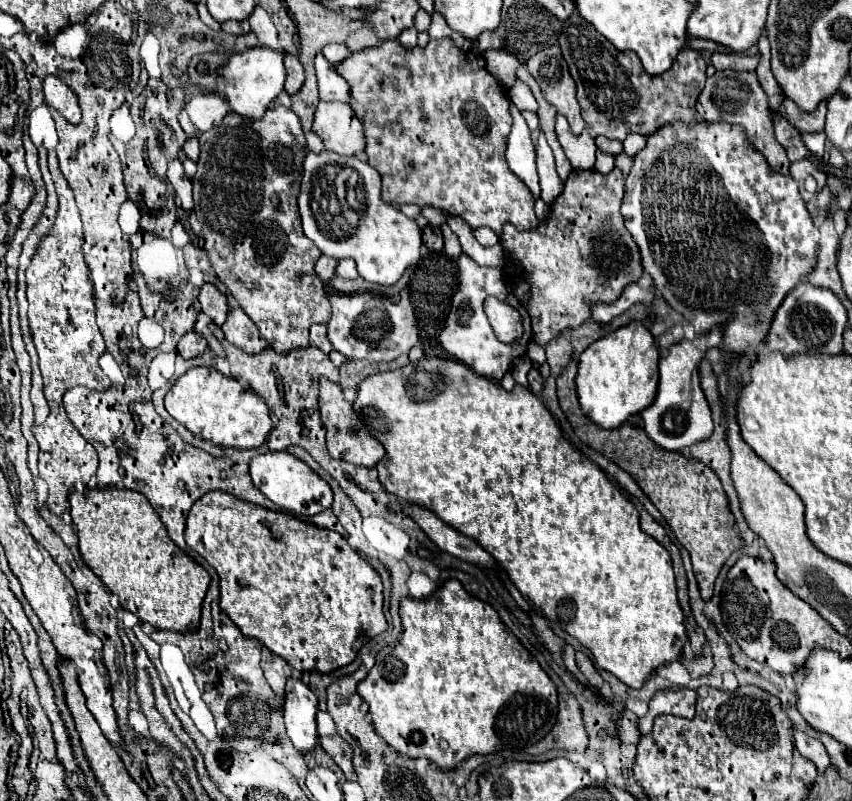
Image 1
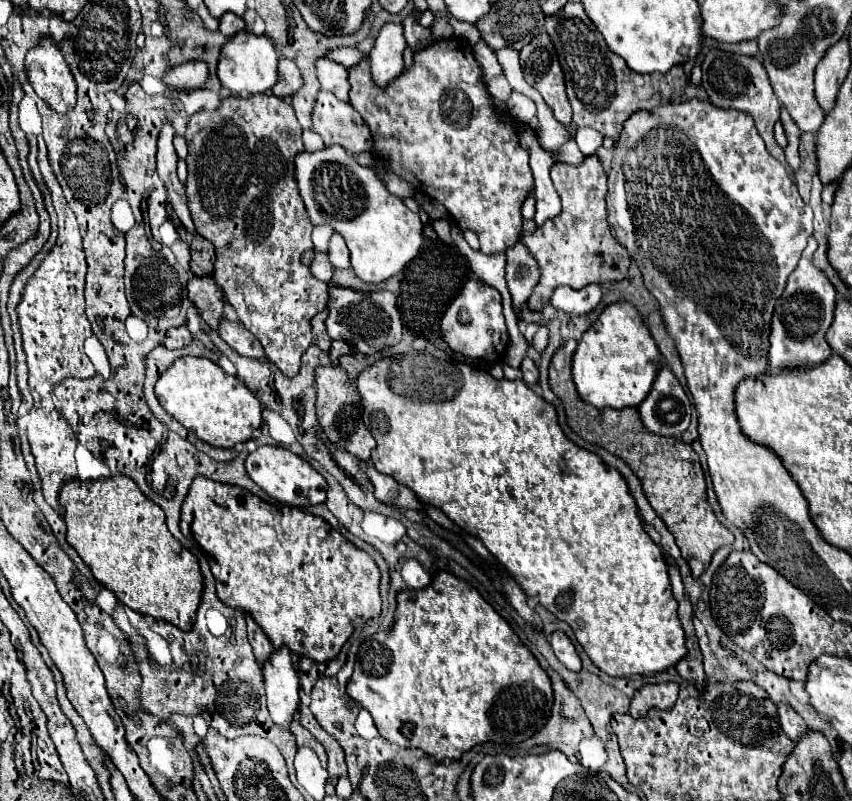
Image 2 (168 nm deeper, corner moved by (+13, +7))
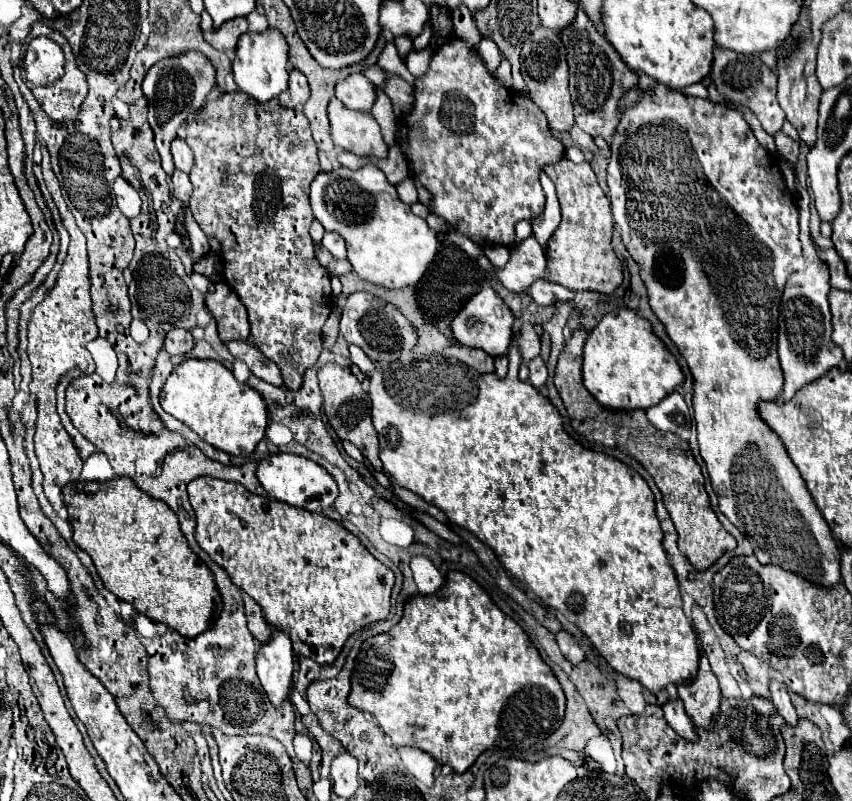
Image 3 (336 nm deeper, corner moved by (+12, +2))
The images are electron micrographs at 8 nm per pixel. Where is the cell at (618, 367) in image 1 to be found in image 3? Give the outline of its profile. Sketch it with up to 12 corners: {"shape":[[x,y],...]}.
{"shape":[[628,308],[588,334],[582,372],[604,408],[646,410],[684,382]]}

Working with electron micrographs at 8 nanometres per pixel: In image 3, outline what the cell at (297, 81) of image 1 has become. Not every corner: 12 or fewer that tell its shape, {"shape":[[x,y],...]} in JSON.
{"shape":[[290,72],[288,90],[278,98],[284,108],[298,108],[310,98],[302,72]]}

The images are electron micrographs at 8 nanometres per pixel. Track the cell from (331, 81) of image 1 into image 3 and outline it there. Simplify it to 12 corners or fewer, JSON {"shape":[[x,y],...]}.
{"shape":[[362,74],[338,82],[336,98],[370,112],[376,86]]}

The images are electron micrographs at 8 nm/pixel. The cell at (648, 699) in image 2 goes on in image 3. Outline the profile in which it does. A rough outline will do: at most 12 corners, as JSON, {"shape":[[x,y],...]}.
{"shape":[[680,700],[662,706],[668,724],[686,740],[698,740]]}

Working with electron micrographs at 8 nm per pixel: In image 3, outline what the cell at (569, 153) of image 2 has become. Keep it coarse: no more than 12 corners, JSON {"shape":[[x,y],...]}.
{"shape":[[456,38],[404,154],[430,212],[510,246],[564,158],[544,112]]}

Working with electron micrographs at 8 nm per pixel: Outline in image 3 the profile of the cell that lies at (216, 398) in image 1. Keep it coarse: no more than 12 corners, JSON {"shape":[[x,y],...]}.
{"shape":[[184,360],[160,392],[202,440],[250,456],[262,396],[216,360]]}

